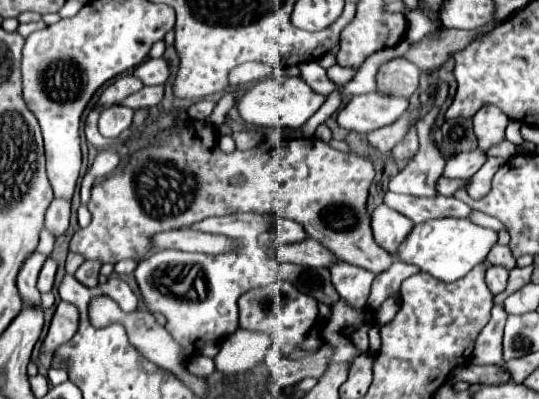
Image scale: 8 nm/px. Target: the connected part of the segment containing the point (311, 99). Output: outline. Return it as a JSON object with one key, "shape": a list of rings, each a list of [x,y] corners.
{"shape":[[[266,77],[258,81],[252,89],[248,89],[238,101],[236,109],[242,121],[248,125],[258,125],[258,127],[276,127],[276,129],[300,129],[324,103],[324,95],[318,95],[312,91],[304,79],[300,77]]]}

